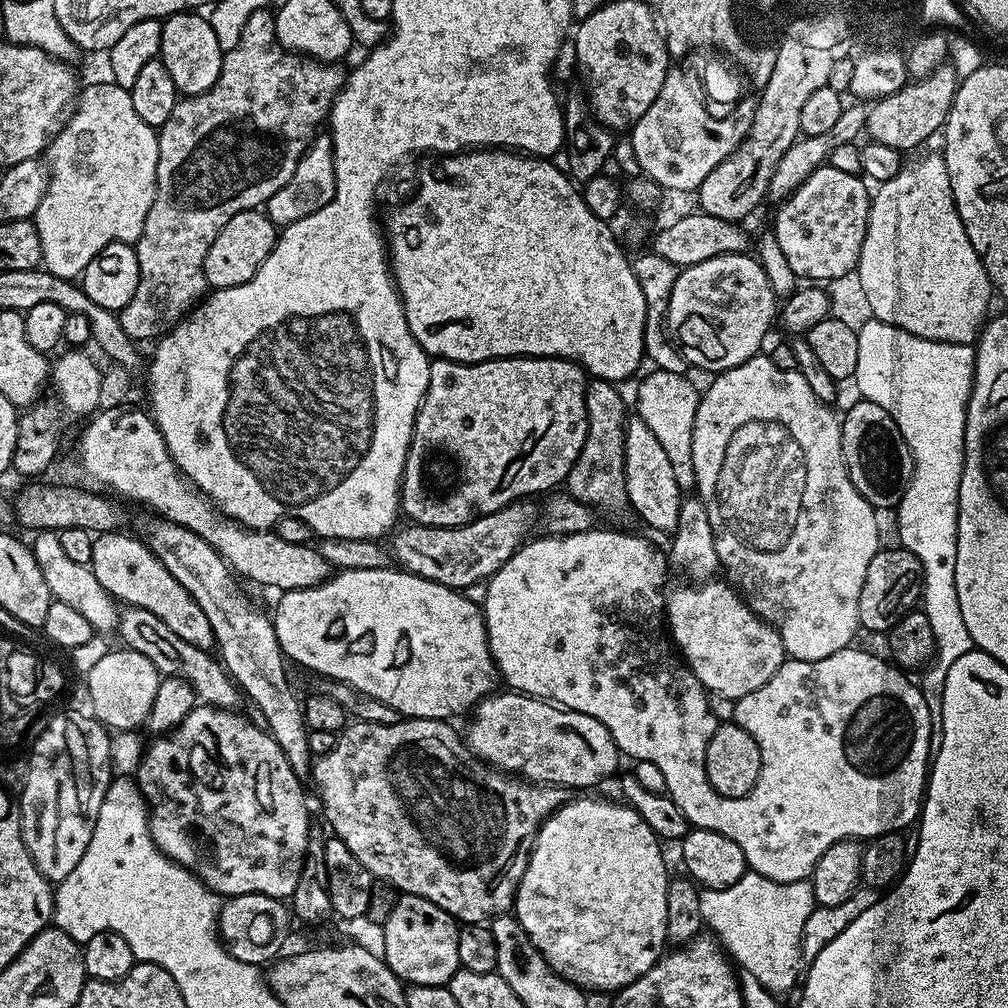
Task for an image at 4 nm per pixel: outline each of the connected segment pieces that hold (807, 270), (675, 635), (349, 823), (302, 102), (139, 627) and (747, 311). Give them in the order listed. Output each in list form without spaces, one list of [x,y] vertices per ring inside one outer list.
[[[827,166],[816,168],[798,186],[796,191],[779,205],[776,212],[774,231],[778,238],[778,246],[782,246],[782,254],[786,254],[786,262],[790,262],[790,270],[794,270],[797,278],[809,276],[809,281],[840,280],[843,276],[852,276],[856,263],[862,254],[862,242],[866,238],[868,225],[868,209],[870,207],[870,188],[860,176],[846,174],[842,170],[834,170]]]
[[[713,578],[692,587],[696,588],[676,588],[667,593],[666,628],[670,633],[671,643],[708,692],[722,694],[734,701],[741,700],[746,694],[754,694],[754,690],[766,686],[766,682],[774,678],[778,666],[784,664],[786,653],[782,638],[765,620],[754,615],[743,596],[723,579]]]
[[[402,718],[390,725],[356,720],[337,735],[336,745],[331,750],[315,757],[310,780],[311,783],[316,783],[316,788],[320,791],[320,804],[324,807],[324,816],[328,819],[329,826],[332,827],[331,835],[346,842],[346,846],[350,846],[350,854],[354,854],[354,858],[358,858],[358,862],[362,862],[362,866],[370,870],[377,881],[391,884],[397,893],[406,896],[425,896],[430,902],[434,902],[434,906],[446,910],[446,914],[450,914],[461,925],[484,924],[494,916],[505,915],[515,905],[516,891],[522,882],[522,874],[528,865],[528,855],[532,853],[532,844],[536,841],[538,830],[547,816],[557,812],[565,804],[566,792],[554,784],[538,784],[516,774],[501,772],[499,768],[484,763],[472,753],[465,737],[461,733],[459,736],[452,726],[447,720],[426,718]]]
[[[268,10],[256,11],[246,22],[237,46],[224,53],[222,70],[218,74],[214,86],[210,86],[208,92],[203,92],[197,96],[185,96],[177,99],[174,110],[170,113],[170,118],[166,118],[166,122],[158,129],[156,193],[154,194],[154,202],[150,206],[150,214],[146,214],[144,233],[141,234],[134,245],[138,254],[138,290],[134,290],[134,298],[130,298],[130,302],[118,313],[122,322],[122,330],[126,330],[126,334],[130,339],[137,342],[143,342],[143,340],[155,342],[159,340],[161,336],[165,336],[179,320],[184,319],[200,303],[208,288],[208,283],[204,277],[206,250],[210,250],[210,245],[214,243],[214,238],[218,238],[218,230],[222,230],[222,226],[226,226],[226,222],[230,222],[230,218],[234,218],[234,214],[245,212],[251,208],[259,209],[267,203],[272,195],[278,193],[278,190],[290,182],[295,167],[298,166],[298,162],[307,150],[308,145],[321,131],[328,113],[332,111],[332,103],[335,102],[336,97],[340,95],[344,87],[346,72],[345,69],[342,70],[340,67],[341,65],[336,62],[311,60],[308,56],[301,56],[288,51],[276,40],[276,21],[273,13]]]
[[[124,606],[119,609],[119,614],[118,636],[124,639],[121,641],[138,654],[146,654],[146,658],[154,662],[161,677],[177,676],[190,682],[190,686],[196,691],[197,701],[214,704],[218,708],[236,710],[241,707],[239,705],[240,700],[242,701],[241,689],[224,669],[223,663],[211,651],[190,646],[190,642],[178,638],[178,634],[174,634],[174,630],[170,630],[170,626],[162,622],[162,618],[150,614],[150,610]]]
[[[727,252],[725,256],[706,258],[706,262],[681,267],[677,281],[670,290],[666,313],[666,328],[685,361],[693,369],[719,374],[734,366],[742,366],[761,351],[764,339],[778,316],[778,297],[766,278],[766,270],[755,255],[743,252]]]

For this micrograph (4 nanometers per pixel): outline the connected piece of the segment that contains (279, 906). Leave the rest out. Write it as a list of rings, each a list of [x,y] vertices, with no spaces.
[[[242,894],[229,896],[221,903],[218,935],[234,958],[238,958],[238,962],[264,966],[283,953],[280,951],[292,932],[292,924],[294,912],[285,901],[266,894]]]

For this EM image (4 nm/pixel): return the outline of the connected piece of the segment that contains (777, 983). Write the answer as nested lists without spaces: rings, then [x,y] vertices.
[[[749,870],[742,878],[738,878],[738,882],[734,882],[734,886],[703,889],[700,894],[700,905],[705,925],[709,929],[712,927],[711,935],[719,941],[725,953],[741,969],[754,974],[768,992],[780,994],[797,987],[802,976],[800,943],[804,940],[804,927],[807,926],[812,911],[817,911],[818,908],[814,890],[808,880],[774,882],[770,878],[762,878],[762,874]]]

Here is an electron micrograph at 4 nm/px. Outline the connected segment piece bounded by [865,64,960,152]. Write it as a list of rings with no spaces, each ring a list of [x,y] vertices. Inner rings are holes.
[[[950,64],[938,66],[927,77],[909,81],[892,95],[875,101],[865,124],[868,138],[877,144],[907,152],[939,133],[948,117],[960,78]]]

